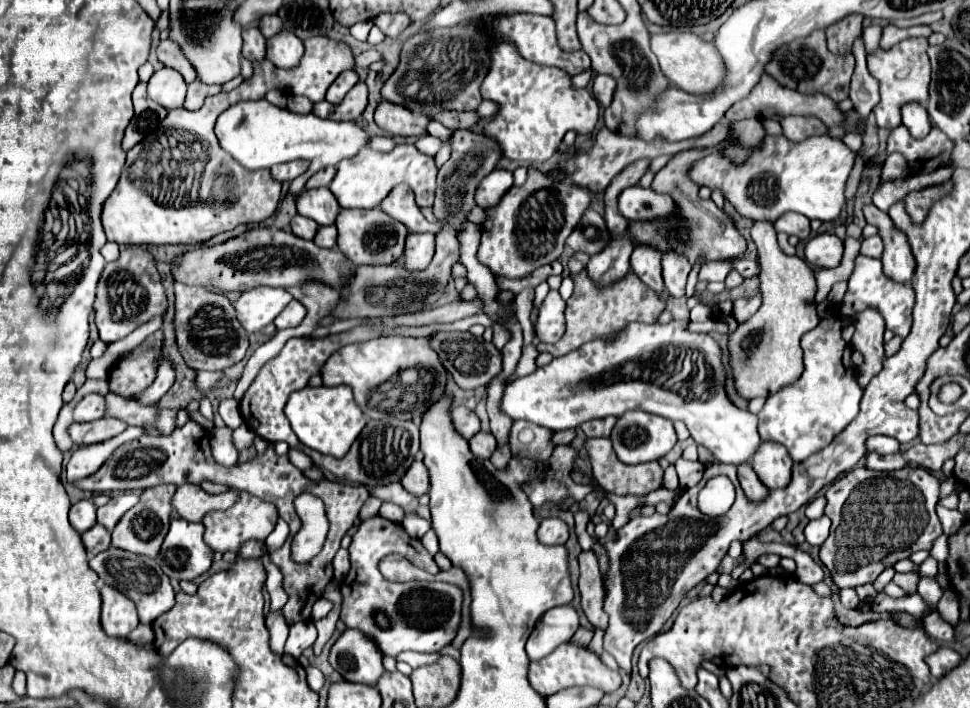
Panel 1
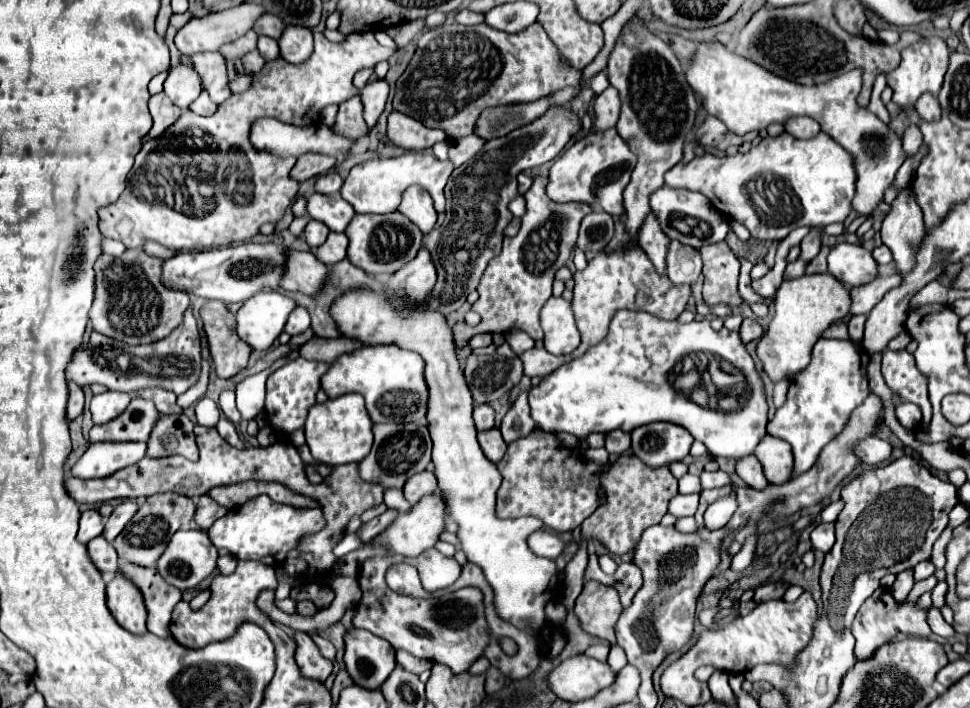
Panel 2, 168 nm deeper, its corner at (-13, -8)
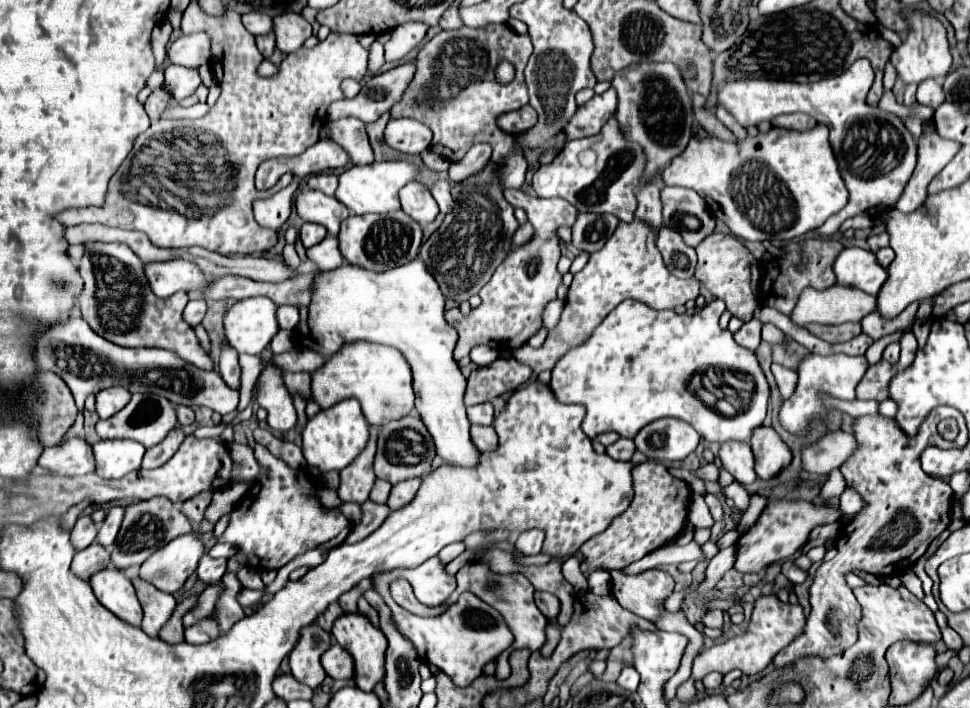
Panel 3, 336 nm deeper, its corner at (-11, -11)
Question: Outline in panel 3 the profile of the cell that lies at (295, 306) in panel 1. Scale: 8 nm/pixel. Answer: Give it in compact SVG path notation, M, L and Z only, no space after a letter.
M280 306L278 310L278 324L284 330L294 330L298 324L298 308L294 306Z

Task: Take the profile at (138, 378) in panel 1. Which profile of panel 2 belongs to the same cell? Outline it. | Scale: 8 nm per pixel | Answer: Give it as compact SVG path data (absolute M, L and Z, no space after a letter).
M160 387L142 389L142 391L138 391L138 395L144 397L144 399L154 401L156 409L158 409L160 413L164 413L164 415L170 415L170 413L182 413L182 407L176 405L176 395L164 391L164 389L160 389Z

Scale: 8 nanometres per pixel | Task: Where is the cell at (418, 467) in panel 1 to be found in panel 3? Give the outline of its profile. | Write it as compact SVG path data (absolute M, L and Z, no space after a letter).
M410 478L410 480L402 480L398 482L392 492L390 492L390 498L388 498L388 508L390 510L400 510L404 508L408 502L412 502L416 498L416 492L422 484L422 478Z

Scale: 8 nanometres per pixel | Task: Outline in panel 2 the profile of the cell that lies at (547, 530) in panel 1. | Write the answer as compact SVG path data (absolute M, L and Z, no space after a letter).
M540 529L528 537L528 547L532 547L532 553L536 553L540 557L554 559L562 553L564 543L554 533L550 533L548 529Z

